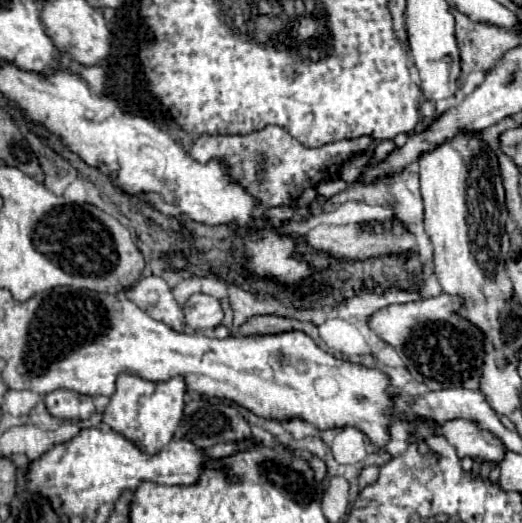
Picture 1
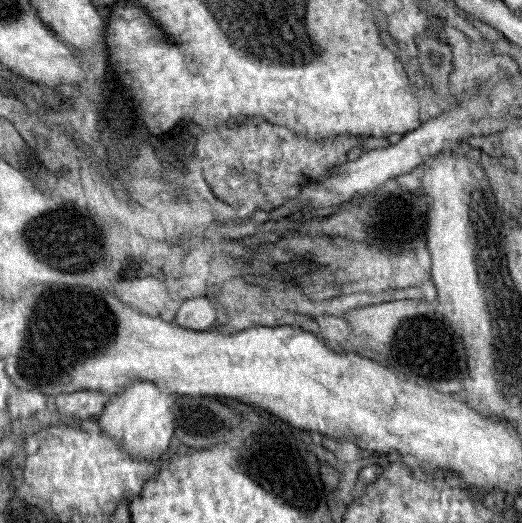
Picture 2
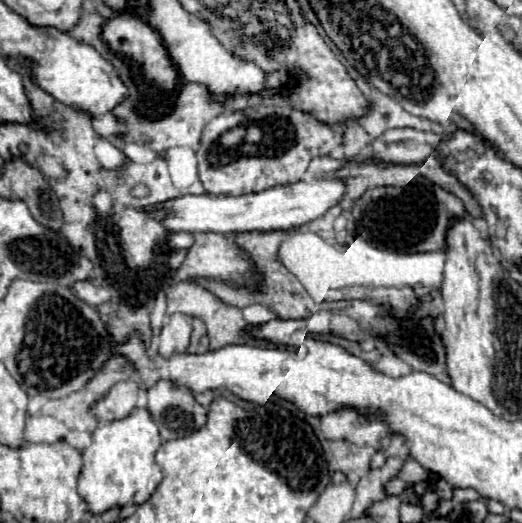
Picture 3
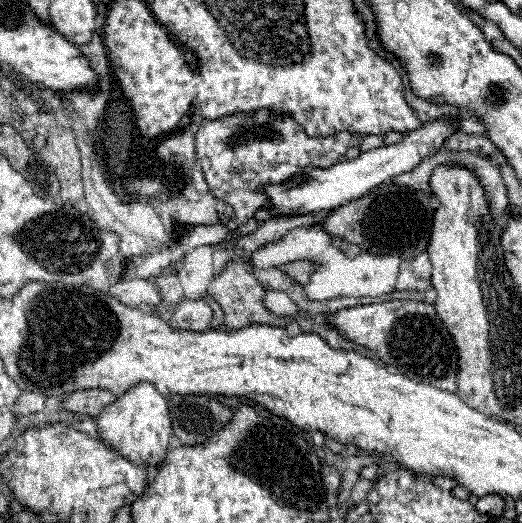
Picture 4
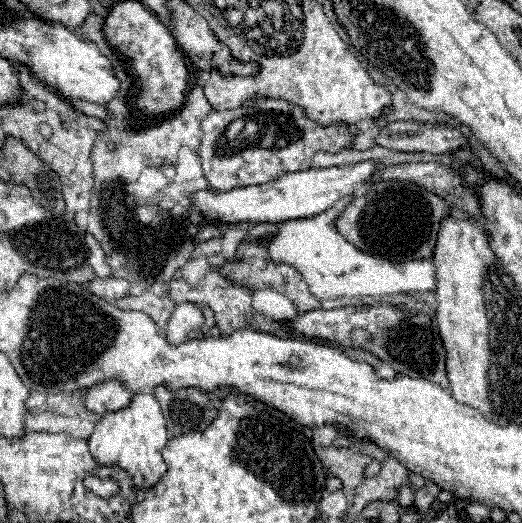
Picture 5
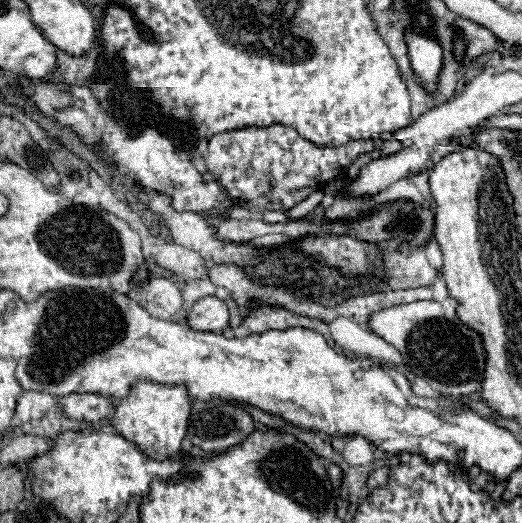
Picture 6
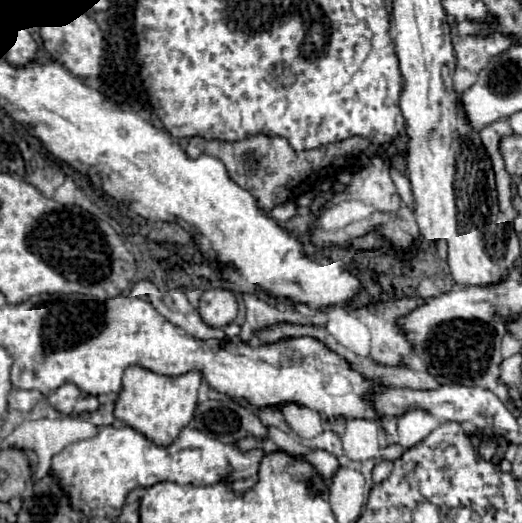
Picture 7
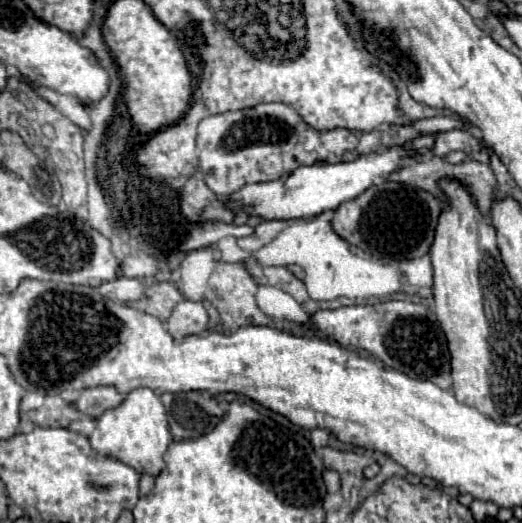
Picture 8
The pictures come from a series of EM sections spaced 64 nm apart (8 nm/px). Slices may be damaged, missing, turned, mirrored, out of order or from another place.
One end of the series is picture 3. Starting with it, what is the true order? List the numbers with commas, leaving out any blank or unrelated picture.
3, 5, 8, 4, 2, 6, 1, 7

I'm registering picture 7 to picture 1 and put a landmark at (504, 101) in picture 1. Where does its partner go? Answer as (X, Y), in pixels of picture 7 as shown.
(494, 104)

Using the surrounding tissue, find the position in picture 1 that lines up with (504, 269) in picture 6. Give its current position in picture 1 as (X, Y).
(494, 267)

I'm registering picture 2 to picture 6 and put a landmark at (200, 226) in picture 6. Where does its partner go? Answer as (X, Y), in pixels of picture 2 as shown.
(190, 224)

